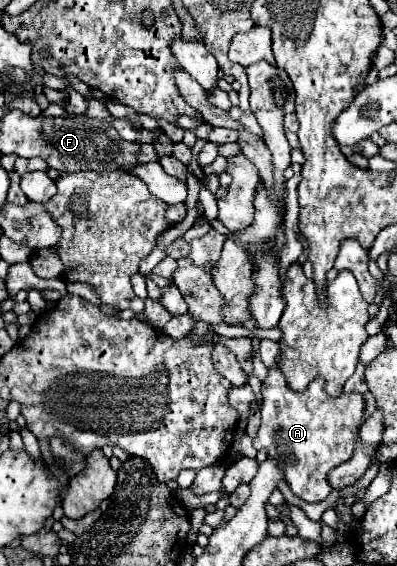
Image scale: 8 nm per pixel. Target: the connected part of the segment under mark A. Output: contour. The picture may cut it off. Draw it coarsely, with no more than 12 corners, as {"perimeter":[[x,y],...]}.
{"perimeter":[[268,368],[254,448],[284,460],[306,502],[352,456],[364,398]]}

